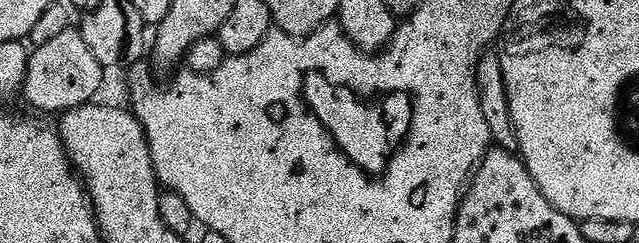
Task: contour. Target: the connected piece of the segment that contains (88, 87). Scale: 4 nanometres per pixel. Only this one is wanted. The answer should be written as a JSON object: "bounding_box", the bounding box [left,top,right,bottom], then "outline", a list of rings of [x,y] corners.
{"bounding_box":[21,27,105,115],"outline":[[[70,27],[49,43],[34,46],[27,58],[27,77],[23,81],[21,97],[24,97],[35,109],[43,113],[62,115],[82,105],[90,105],[103,89],[105,70],[97,63],[89,43],[85,43],[82,32]]]}

